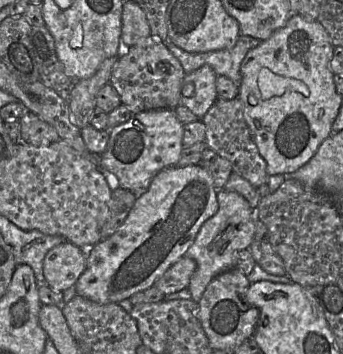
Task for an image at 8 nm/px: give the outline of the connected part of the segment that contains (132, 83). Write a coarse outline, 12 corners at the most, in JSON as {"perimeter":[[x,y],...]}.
{"perimeter":[[140,39],[109,84],[135,115],[180,105],[186,75],[165,43]]}

